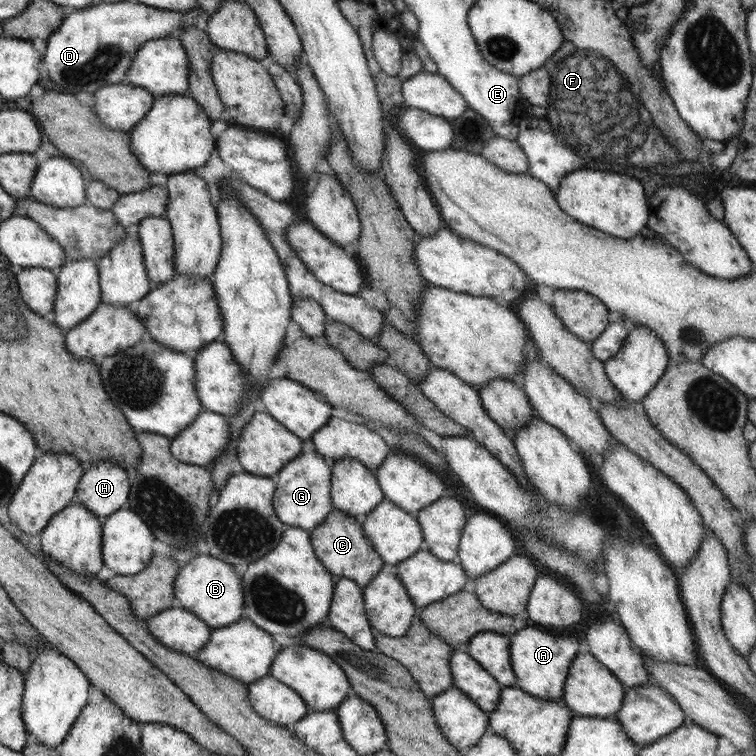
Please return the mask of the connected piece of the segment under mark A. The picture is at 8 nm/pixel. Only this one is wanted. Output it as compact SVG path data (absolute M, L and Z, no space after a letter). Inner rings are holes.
M527 623L520 625L511 640L511 662L522 691L544 701L562 700L566 694L566 684L572 661L584 650L584 643L576 634L554 633Z

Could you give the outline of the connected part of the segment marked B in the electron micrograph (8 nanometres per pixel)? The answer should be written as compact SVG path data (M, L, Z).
M214 556L192 557L175 578L175 600L177 606L191 610L213 630L235 623L245 606L242 577L234 573L234 567Z

